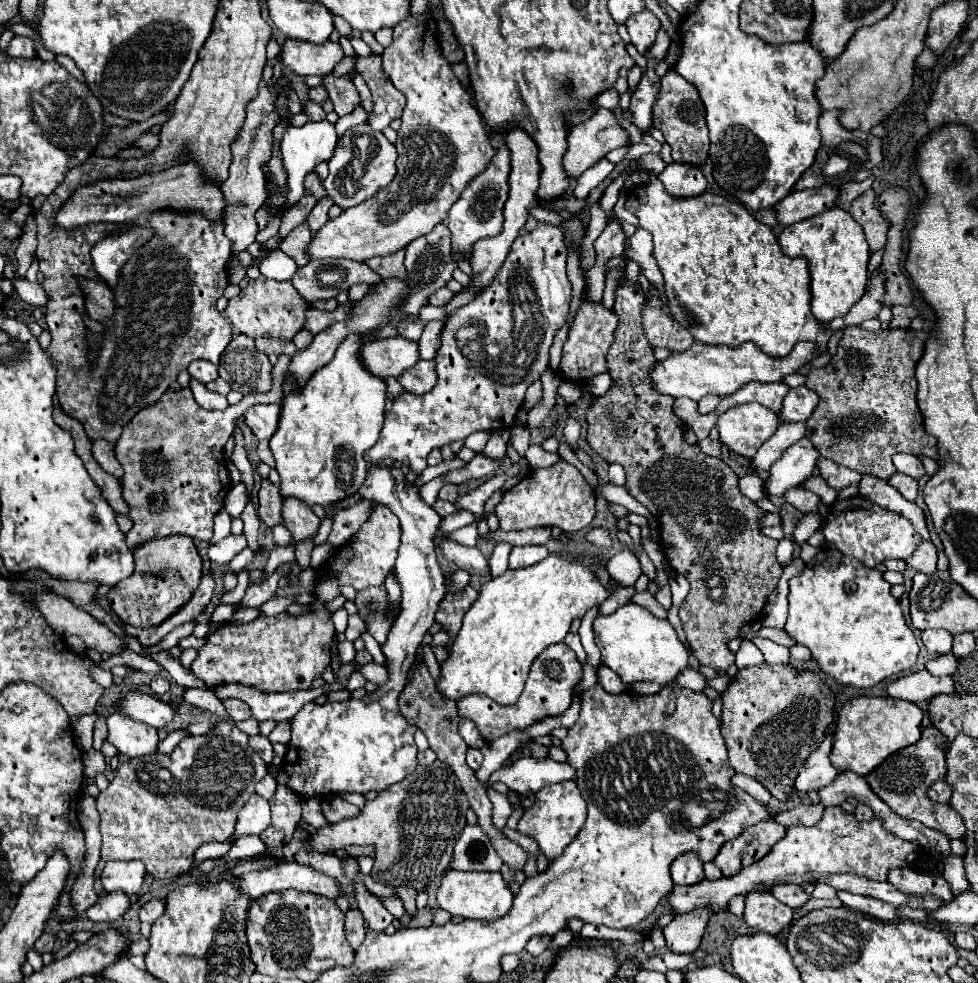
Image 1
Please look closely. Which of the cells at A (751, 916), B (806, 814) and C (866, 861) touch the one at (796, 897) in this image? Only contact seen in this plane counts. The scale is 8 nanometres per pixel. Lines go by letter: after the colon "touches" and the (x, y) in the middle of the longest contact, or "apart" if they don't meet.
A: touches (781, 901)
B: apart
C: touches (789, 883)

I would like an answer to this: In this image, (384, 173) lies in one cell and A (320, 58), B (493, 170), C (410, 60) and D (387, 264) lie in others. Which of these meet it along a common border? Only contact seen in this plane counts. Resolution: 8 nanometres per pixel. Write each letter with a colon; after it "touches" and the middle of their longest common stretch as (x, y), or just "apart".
A: apart
B: apart
C: touches (383, 187)
D: apart

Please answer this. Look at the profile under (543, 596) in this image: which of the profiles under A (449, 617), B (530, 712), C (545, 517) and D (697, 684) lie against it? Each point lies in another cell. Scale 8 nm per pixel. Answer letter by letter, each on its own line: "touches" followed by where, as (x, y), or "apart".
A: touches (462, 620)
B: touches (524, 684)
C: apart
D: apart

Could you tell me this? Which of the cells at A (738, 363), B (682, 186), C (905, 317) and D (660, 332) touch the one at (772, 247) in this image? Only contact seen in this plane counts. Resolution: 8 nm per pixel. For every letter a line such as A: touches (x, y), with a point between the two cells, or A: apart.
A: touches (760, 348)
B: touches (673, 195)
C: apart
D: touches (685, 327)

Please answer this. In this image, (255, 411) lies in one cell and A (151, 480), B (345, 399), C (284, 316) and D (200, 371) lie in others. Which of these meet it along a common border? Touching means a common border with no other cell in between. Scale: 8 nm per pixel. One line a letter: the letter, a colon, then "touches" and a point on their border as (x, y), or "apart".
A: touches (249, 407)
B: touches (277, 422)
C: apart
D: apart

